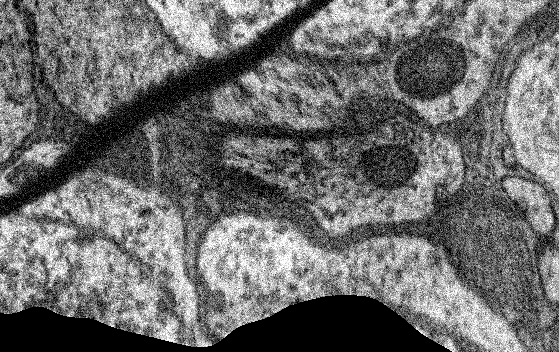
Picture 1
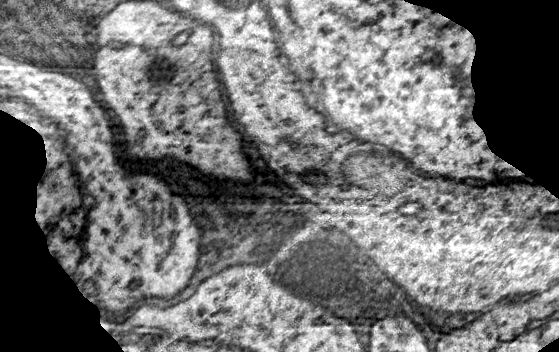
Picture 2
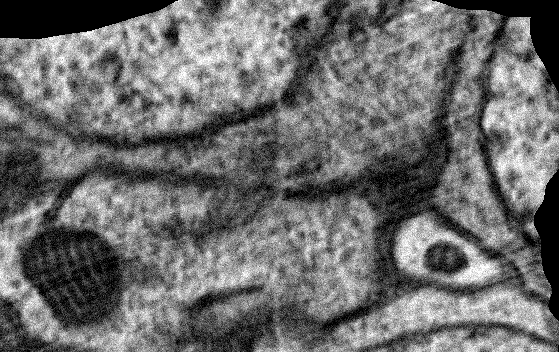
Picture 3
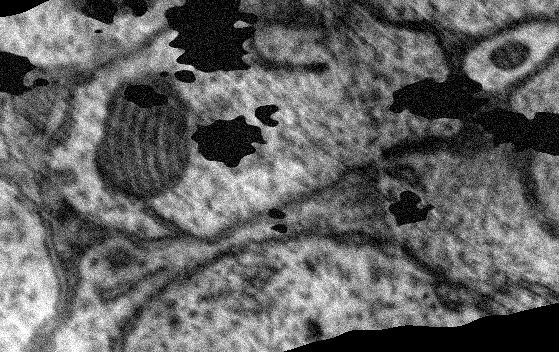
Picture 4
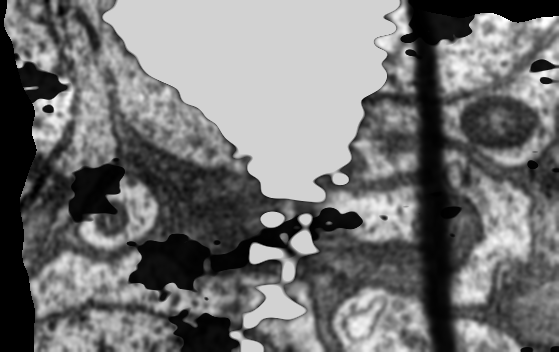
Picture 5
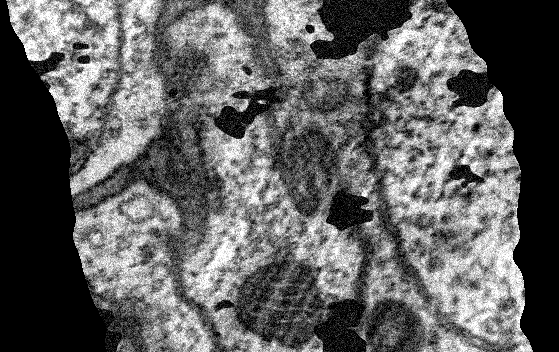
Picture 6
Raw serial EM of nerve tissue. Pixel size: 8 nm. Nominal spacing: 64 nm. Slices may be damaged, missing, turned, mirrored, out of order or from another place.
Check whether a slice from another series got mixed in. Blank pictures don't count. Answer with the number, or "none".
none

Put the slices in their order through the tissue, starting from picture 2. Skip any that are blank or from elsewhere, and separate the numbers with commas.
2, 1, 5, 6, 3, 4

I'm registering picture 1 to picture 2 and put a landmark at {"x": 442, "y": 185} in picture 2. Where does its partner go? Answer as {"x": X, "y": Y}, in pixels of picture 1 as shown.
{"x": 162, "y": 49}

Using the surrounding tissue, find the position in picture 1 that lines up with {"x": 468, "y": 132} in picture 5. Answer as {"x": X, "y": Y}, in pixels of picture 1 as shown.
{"x": 406, "y": 86}

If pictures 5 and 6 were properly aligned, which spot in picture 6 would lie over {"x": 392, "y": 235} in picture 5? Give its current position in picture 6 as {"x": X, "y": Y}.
{"x": 234, "y": 181}

